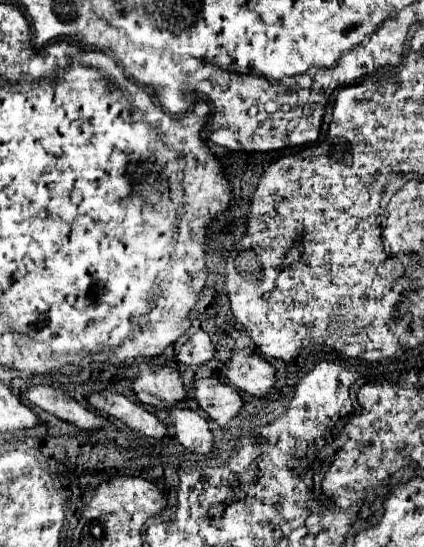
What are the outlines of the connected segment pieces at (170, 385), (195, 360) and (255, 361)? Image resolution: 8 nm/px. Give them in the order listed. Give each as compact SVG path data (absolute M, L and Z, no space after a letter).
M138 362L138 376L134 378L134 392L142 404L156 408L172 408L184 400L184 384L176 368L152 366Z
M202 330L192 334L192 338L188 338L178 352L178 360L182 364L202 364L208 362L212 356L214 356L214 346L210 342L210 336Z
M234 350L222 372L228 384L252 396L264 396L274 386L276 374L276 370L262 356L244 350Z

